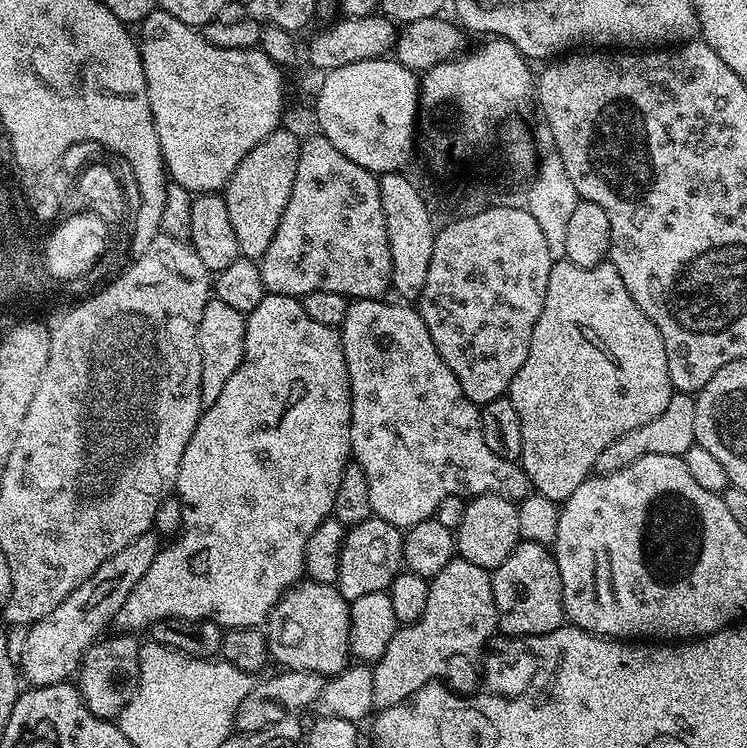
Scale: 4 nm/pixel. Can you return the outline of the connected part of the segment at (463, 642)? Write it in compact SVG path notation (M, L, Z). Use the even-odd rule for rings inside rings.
M459 558L446 562L446 566L442 566L442 570L438 570L438 574L428 581L426 610L420 615L420 619L414 624L397 627L394 638L390 638L390 646L386 646L386 654L382 654L382 658L375 661L373 668L376 669L372 672L372 700L376 703L375 707L393 708L396 704L405 703L422 686L436 680L440 667L444 665L444 660L448 660L448 656L452 656L452 652L478 650L483 653L486 648L484 643L496 631L496 603L489 569L474 566L474 562Z

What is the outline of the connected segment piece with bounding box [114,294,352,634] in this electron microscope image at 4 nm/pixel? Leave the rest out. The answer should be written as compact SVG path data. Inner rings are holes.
M265 294L262 302L258 302L258 306L254 306L254 310L247 313L246 346L238 370L230 374L222 394L218 394L218 398L214 398L214 402L201 411L200 421L194 426L194 434L190 434L190 442L182 454L174 489L175 495L182 502L180 530L171 542L161 547L154 562L150 562L146 574L142 574L138 586L130 590L130 598L126 598L126 602L122 602L122 610L118 610L115 627L120 627L117 629L124 634L140 634L143 628L144 631L151 629L152 624L159 620L213 620L222 630L260 628L284 591L293 584L300 583L305 575L306 542L310 542L310 534L314 534L314 530L318 530L318 526L322 526L322 522L332 516L334 498L338 494L338 485L342 482L342 470L346 470L352 455L351 417L352 391L339 331L330 326L322 326L322 322L314 322L314 318L306 314L303 303L297 297Z

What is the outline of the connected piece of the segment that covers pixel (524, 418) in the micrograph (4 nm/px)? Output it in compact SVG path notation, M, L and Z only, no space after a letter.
M557 260L550 270L550 282L546 282L546 302L542 306L542 314L538 314L538 322L534 322L534 334L530 338L530 350L526 354L526 362L514 374L512 385L508 387L506 393L509 400L514 402L514 410L518 410L518 422L522 422L522 450L518 461L526 475L528 475L529 485L539 495L550 498L557 502L563 502L582 486L582 482L593 475L598 454L614 442L614 438L622 438L629 430L634 430L637 426L643 426L645 422L651 422L658 418L662 410L666 410L666 402L670 402L674 389L670 382L670 370L666 362L666 346L662 342L662 334L658 334L658 326L646 318L646 314L630 298L630 290L626 290L626 282L622 282L622 274L611 262L595 264L592 268L586 266L574 266L574 262L569 260Z

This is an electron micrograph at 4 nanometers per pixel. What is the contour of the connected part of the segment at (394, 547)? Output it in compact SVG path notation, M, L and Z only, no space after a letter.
M373 515L366 522L358 522L345 531L335 585L342 598L351 602L366 594L387 592L403 568L404 537L401 529Z

